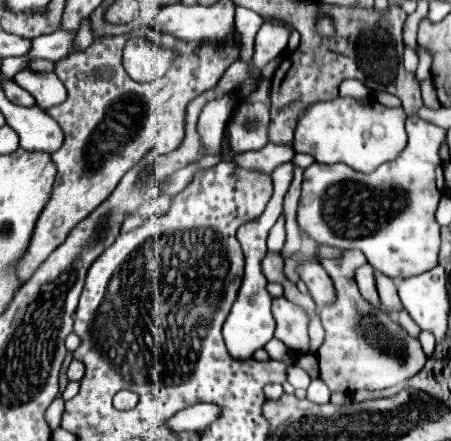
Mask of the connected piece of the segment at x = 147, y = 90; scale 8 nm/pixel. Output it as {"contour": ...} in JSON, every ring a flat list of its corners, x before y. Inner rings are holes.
{"contour":[[127,36,101,38,85,52,73,54,55,64,55,74,67,88,67,100,49,108,47,114,63,126,65,142,51,154,57,164,53,196,41,212,29,250,17,268,17,278,21,282,29,280,37,266,115,190,123,174,151,148,157,148,159,154,167,154,181,144,187,104,205,90,211,90,239,56,239,36,225,46,181,42,177,44,177,60,171,64,169,72,159,80,139,84,129,78,121,64,125,42],[105,66,111,70,111,76,97,76,97,68],[79,72,85,72,87,76,77,80]]}

